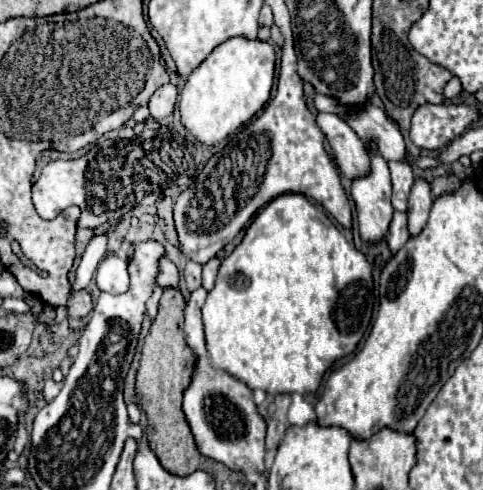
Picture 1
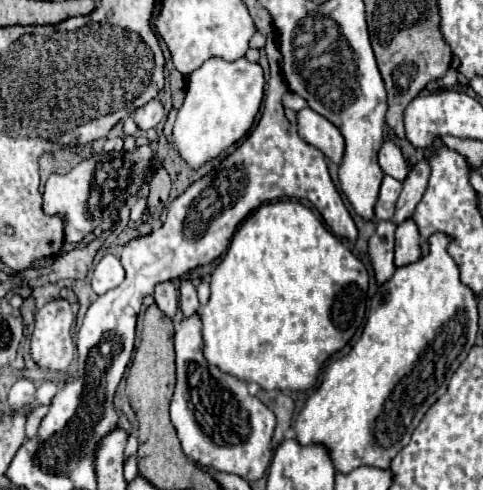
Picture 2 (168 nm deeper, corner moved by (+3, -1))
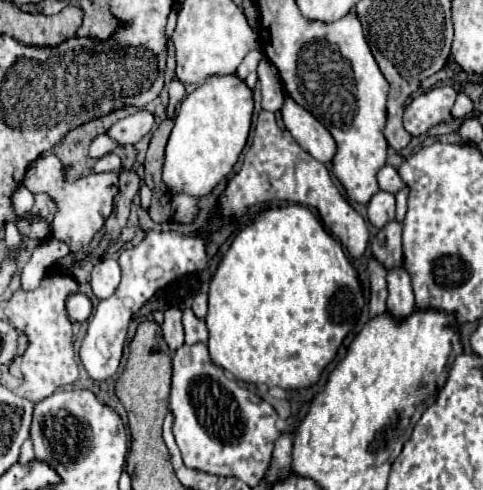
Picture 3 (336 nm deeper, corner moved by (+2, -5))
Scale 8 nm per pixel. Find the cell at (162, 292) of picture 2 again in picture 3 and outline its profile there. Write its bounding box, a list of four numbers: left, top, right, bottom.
[161,309,183,351]

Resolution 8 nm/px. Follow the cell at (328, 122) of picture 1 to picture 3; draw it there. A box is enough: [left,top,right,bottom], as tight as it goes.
[281,97,337,163]

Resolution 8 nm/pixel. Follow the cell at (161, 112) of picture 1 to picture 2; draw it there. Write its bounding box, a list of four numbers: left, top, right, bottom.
[134,99,166,131]

